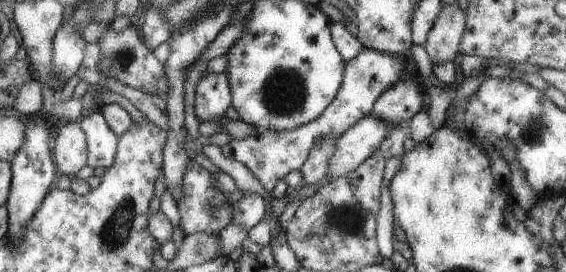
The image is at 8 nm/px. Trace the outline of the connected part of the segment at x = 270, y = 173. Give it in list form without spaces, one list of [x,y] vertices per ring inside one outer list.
[[[363,48],[363,51],[353,57],[351,61],[345,62],[343,81],[335,96],[335,99],[325,108],[325,111],[309,123],[299,127],[275,131],[269,128],[255,129],[255,135],[247,139],[231,139],[227,144],[221,146],[221,151],[227,159],[243,163],[261,183],[264,193],[271,193],[279,179],[294,169],[300,167],[307,161],[311,147],[315,147],[325,137],[339,137],[343,135],[351,125],[355,125],[361,117],[365,117],[373,109],[375,101],[383,95],[383,91],[391,85],[401,81],[405,72],[405,63],[393,54],[375,51],[371,48]]]

